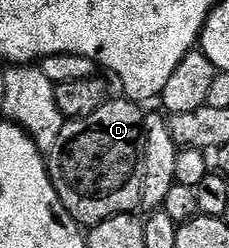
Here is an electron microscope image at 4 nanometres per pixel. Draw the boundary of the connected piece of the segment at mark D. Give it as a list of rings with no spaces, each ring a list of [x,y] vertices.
[[[128,98],[120,99],[106,99],[105,104],[99,106],[95,114],[87,114],[87,118],[66,120],[55,144],[47,152],[51,182],[65,209],[82,226],[92,226],[112,216],[127,216],[141,208],[144,176],[142,152],[145,146],[146,113],[141,112],[140,103]]]

